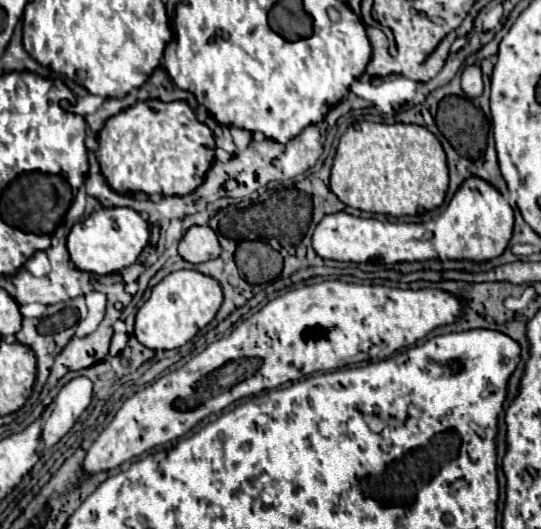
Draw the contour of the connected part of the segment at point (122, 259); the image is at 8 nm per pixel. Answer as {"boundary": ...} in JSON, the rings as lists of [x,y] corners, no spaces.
{"boundary":[[[101,208],[71,228],[71,232],[67,236],[67,250],[79,270],[105,276],[105,274],[113,274],[113,272],[119,272],[127,266],[131,266],[139,258],[139,254],[143,252],[147,242],[149,242],[149,224],[135,210],[131,210],[131,208]]]}

